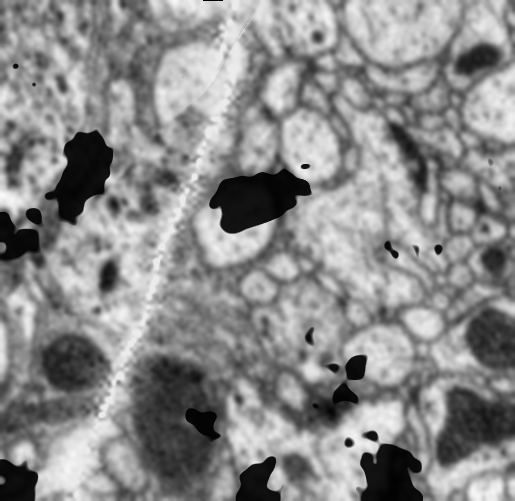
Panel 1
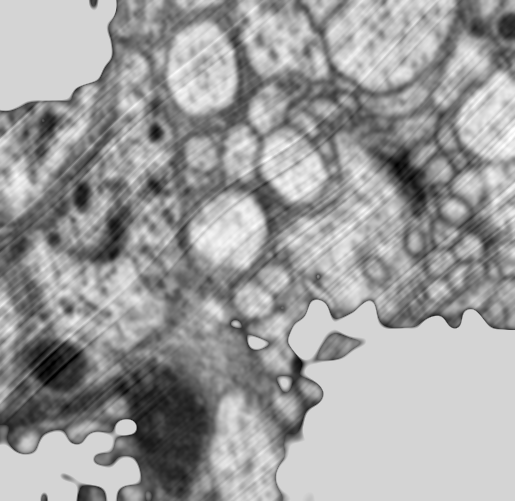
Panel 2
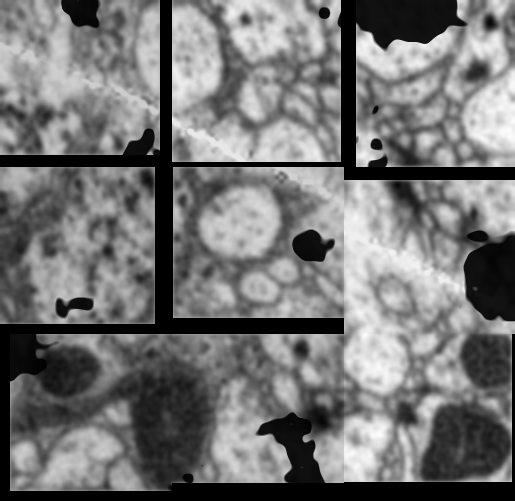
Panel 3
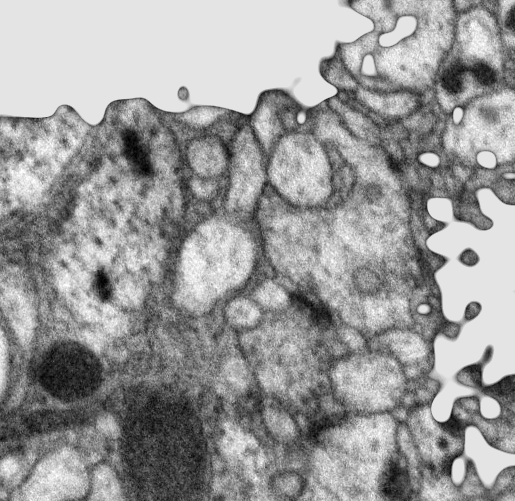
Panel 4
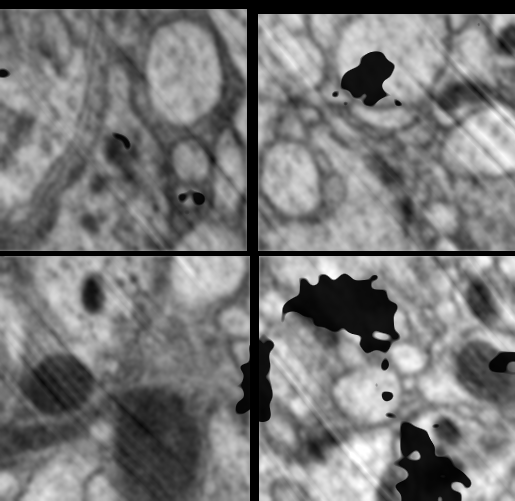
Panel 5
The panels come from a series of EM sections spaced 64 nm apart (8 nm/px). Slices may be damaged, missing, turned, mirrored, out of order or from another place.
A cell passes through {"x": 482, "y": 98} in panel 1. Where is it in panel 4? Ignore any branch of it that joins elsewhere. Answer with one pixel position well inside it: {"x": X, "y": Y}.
{"x": 491, "y": 131}

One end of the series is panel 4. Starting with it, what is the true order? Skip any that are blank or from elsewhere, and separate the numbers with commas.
4, 5, 1, 3, 2

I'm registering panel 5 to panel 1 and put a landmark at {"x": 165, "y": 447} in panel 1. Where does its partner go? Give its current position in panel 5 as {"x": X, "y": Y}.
{"x": 147, "y": 469}

